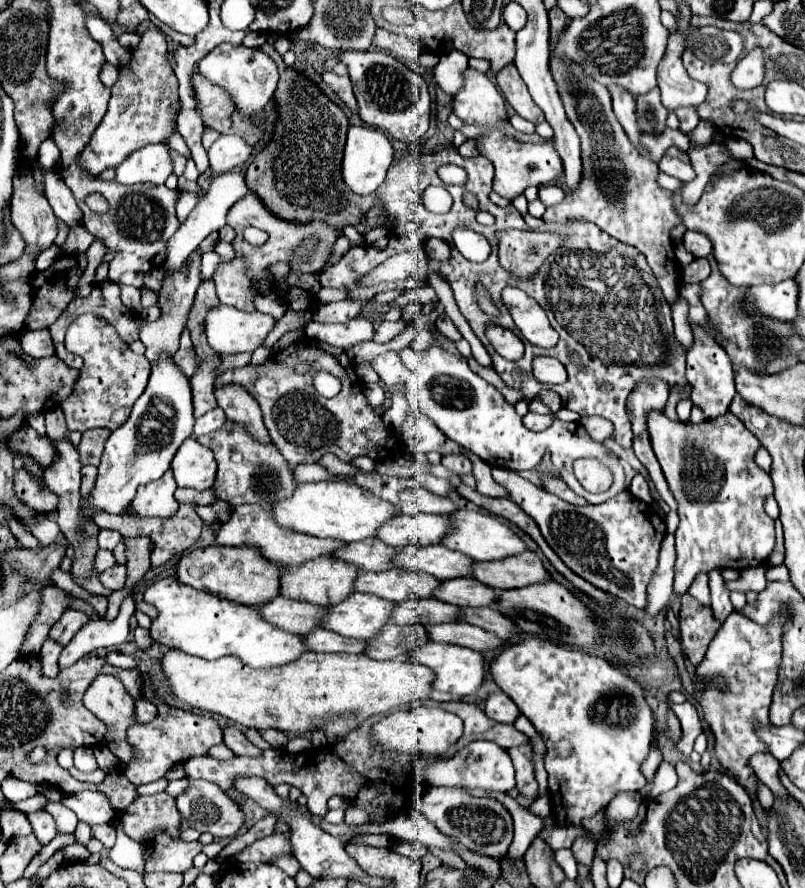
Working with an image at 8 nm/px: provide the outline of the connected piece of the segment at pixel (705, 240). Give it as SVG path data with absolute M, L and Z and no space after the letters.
M685 231L683 235L683 245L695 255L695 257L705 257L711 253L711 243L707 235L701 235L699 231Z

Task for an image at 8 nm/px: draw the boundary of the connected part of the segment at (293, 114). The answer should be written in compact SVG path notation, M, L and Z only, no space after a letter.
M261 45L261 51L267 53L281 71L275 93L279 121L271 143L259 155L255 155L245 171L245 183L249 191L259 195L265 207L285 221L309 223L313 219L321 219L331 227L341 223L341 229L345 225L359 223L361 217L377 205L377 197L355 195L341 179L343 147L349 127L345 113L331 103L315 83L287 67L271 45Z

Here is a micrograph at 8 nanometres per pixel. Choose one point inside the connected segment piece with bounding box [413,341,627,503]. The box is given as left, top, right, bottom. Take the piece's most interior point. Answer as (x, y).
(448, 392)

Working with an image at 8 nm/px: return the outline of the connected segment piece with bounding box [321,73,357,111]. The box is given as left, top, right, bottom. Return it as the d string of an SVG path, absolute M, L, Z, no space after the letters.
M323 73L321 75L323 83L327 83L335 93L337 97L351 109L351 111L357 111L357 101L355 101L355 95L351 91L351 81L349 77L339 77L335 73Z

